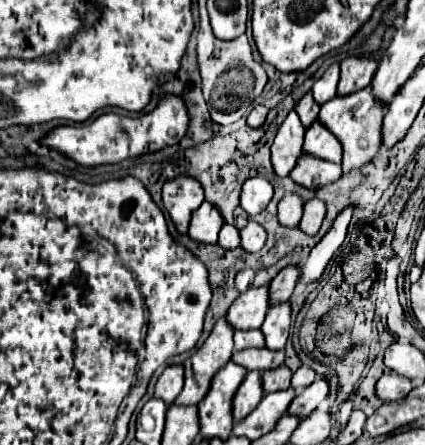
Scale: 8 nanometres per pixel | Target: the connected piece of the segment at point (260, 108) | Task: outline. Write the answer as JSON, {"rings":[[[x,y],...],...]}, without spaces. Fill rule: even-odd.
{"rings":[[[257,105],[257,107],[249,113],[249,119],[247,119],[249,125],[251,125],[251,127],[261,127],[261,123],[263,123],[265,117],[267,117],[267,111],[269,111],[269,109],[267,109],[265,105]]]}

